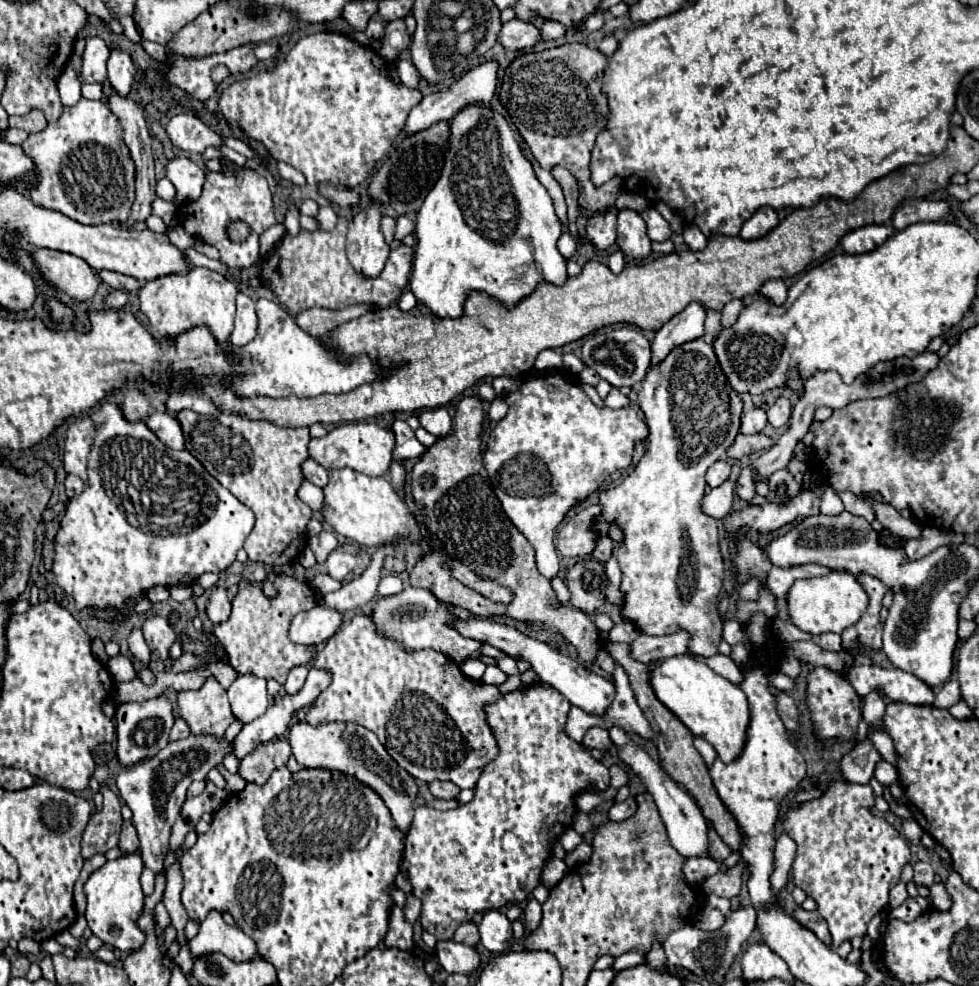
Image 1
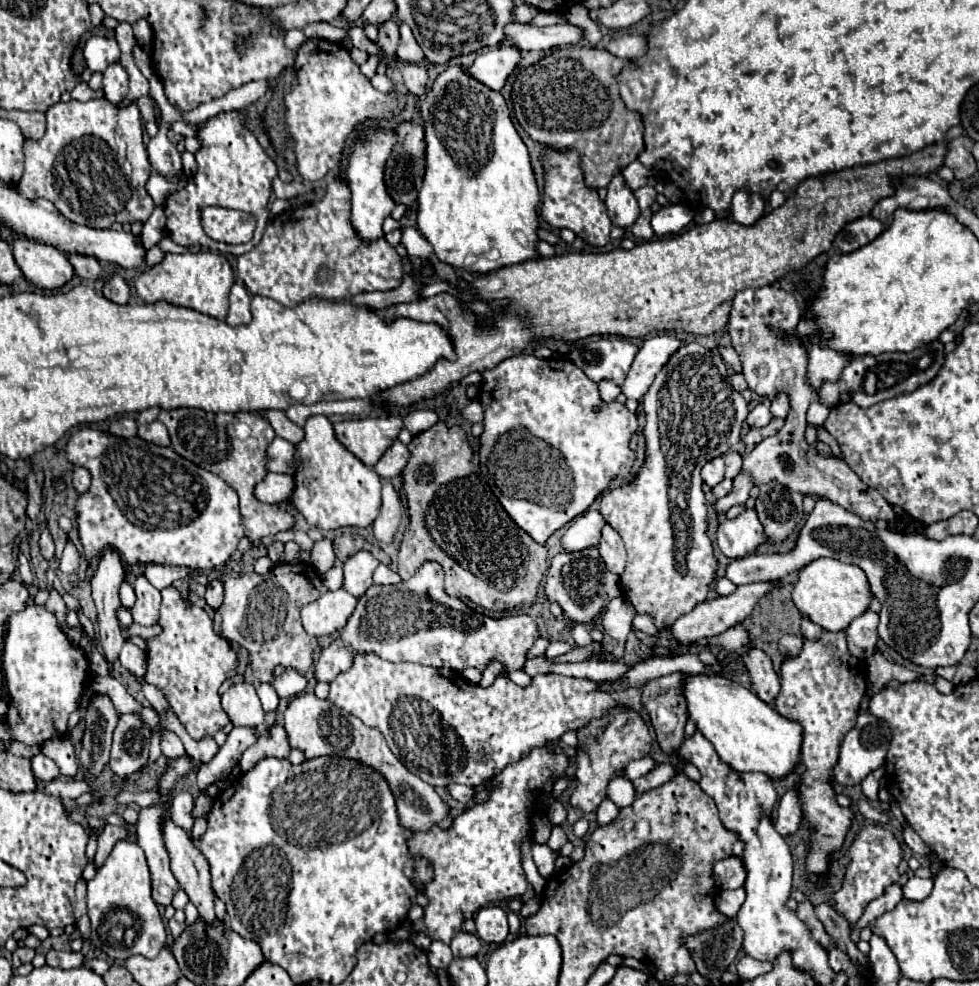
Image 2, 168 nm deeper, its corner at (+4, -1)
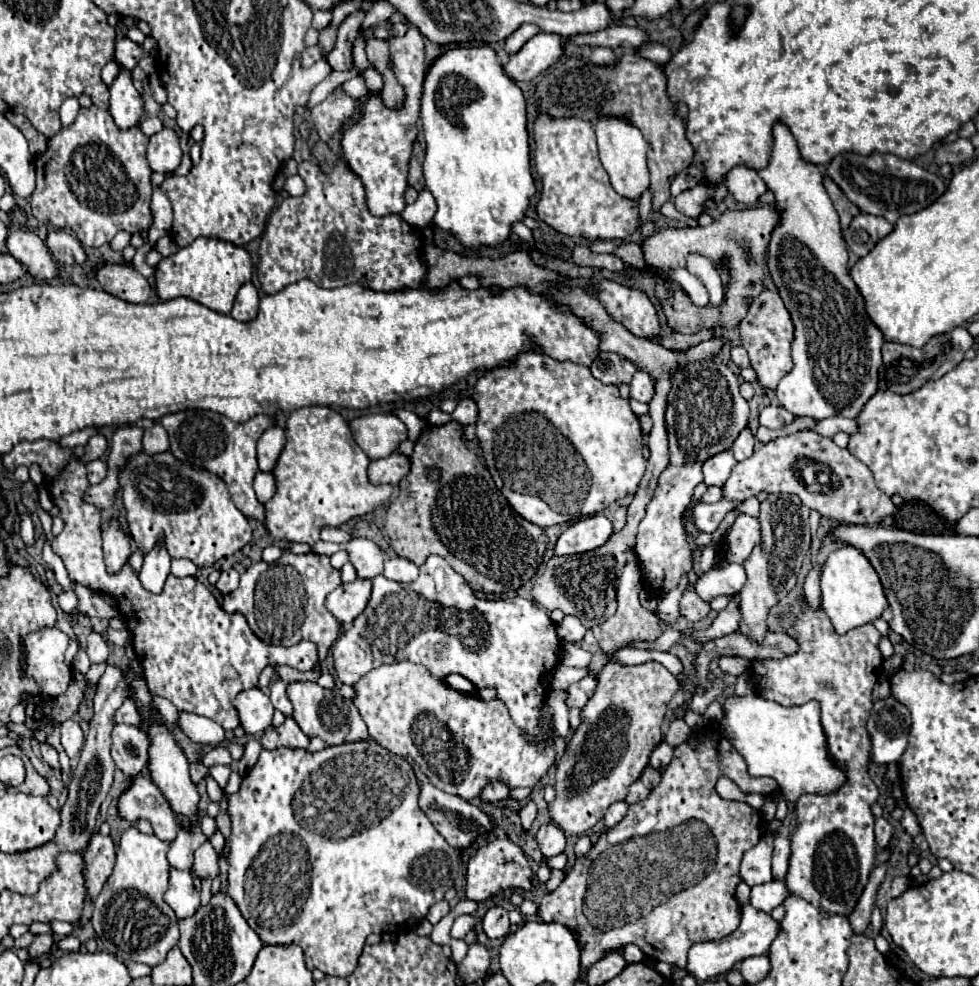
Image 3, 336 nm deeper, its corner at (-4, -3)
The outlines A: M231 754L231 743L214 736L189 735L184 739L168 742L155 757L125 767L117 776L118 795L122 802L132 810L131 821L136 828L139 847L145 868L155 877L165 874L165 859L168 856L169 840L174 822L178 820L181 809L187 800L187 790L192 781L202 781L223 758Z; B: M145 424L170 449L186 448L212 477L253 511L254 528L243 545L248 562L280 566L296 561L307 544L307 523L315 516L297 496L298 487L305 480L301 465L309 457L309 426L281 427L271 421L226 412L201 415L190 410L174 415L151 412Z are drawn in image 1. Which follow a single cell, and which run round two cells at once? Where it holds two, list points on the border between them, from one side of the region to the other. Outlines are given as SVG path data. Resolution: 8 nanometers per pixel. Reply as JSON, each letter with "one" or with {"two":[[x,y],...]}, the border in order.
{"A":"one","B":{"two":[[174,415],[182,432],[184,448]]}}

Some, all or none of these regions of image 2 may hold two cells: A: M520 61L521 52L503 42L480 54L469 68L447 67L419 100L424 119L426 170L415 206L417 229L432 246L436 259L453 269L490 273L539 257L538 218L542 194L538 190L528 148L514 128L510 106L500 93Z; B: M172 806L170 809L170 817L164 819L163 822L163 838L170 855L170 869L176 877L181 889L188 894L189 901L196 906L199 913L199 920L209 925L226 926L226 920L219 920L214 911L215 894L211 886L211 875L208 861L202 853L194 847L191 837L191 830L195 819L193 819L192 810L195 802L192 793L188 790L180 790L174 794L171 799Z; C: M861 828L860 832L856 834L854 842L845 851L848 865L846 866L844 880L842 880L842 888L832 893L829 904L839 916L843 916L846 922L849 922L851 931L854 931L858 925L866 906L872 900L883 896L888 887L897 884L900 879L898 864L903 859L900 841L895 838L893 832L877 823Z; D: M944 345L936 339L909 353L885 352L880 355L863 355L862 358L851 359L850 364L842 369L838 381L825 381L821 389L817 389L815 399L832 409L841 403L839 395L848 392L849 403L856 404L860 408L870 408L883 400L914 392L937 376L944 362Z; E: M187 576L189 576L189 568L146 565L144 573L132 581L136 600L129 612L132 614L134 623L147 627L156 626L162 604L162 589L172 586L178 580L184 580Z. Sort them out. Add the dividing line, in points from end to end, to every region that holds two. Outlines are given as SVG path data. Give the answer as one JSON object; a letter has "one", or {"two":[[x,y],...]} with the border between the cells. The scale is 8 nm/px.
{"A":{"two":[[466,69],[465,71],[471,77],[499,92]]},"B":{"two":[[170,817],[177,825],[190,833]]},"C":"one","D":"one","E":{"two":[[143,574],[155,587],[161,590]]}}

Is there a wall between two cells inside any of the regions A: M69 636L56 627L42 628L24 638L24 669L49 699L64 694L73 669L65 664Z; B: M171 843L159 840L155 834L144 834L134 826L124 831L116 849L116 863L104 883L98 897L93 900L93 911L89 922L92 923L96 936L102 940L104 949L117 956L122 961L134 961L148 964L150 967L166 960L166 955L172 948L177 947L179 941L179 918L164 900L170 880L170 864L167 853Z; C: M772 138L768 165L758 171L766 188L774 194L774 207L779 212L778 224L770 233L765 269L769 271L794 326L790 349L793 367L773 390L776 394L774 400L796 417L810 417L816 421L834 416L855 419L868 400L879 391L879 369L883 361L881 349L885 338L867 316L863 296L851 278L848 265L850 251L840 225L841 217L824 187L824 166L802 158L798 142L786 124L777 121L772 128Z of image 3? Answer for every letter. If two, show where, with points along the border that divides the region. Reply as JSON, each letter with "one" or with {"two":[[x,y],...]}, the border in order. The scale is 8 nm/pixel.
{"A":"one","B":"one","C":"one"}

